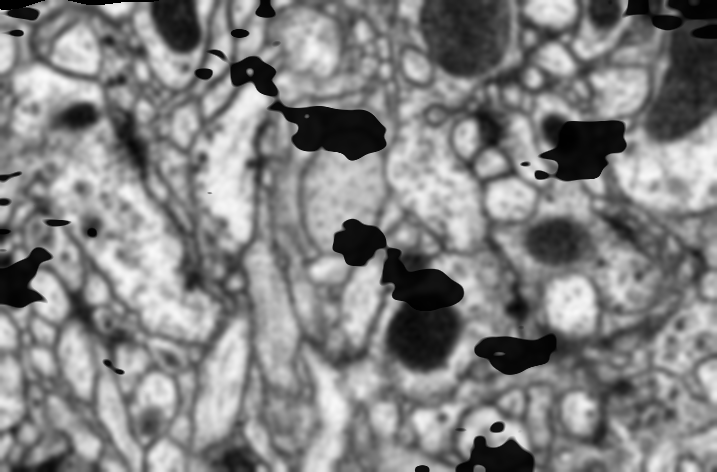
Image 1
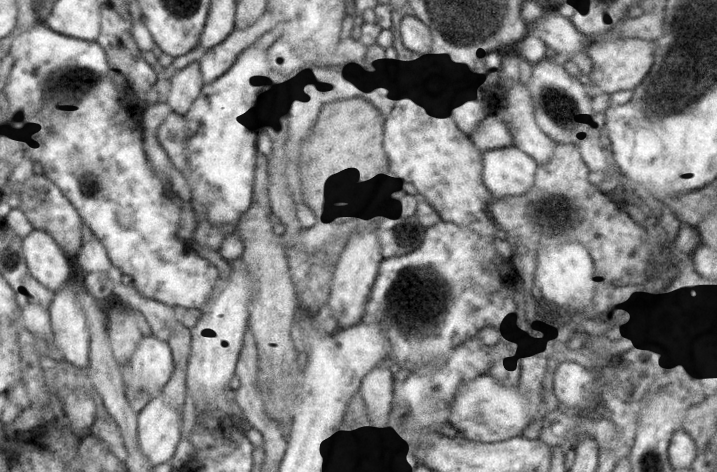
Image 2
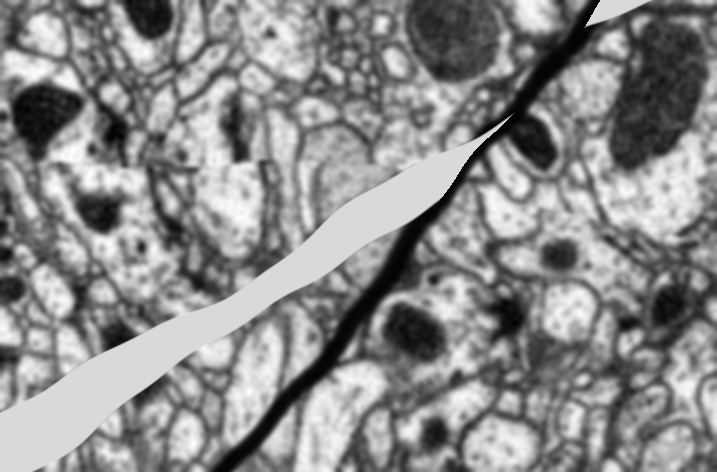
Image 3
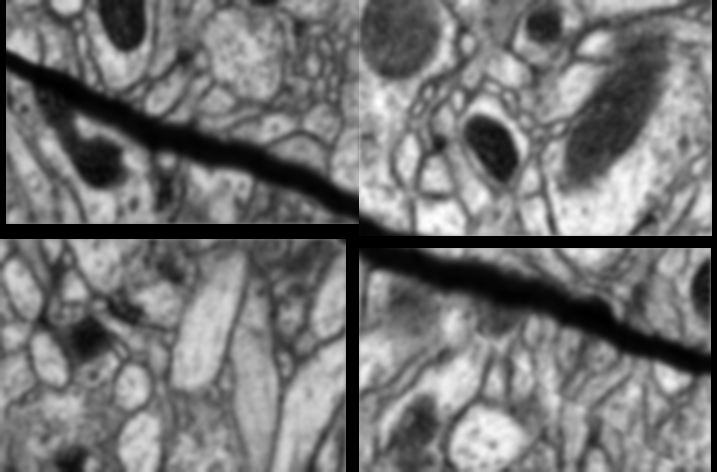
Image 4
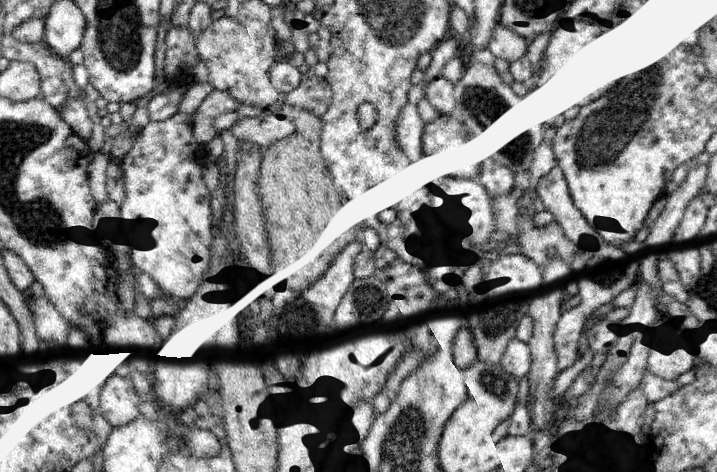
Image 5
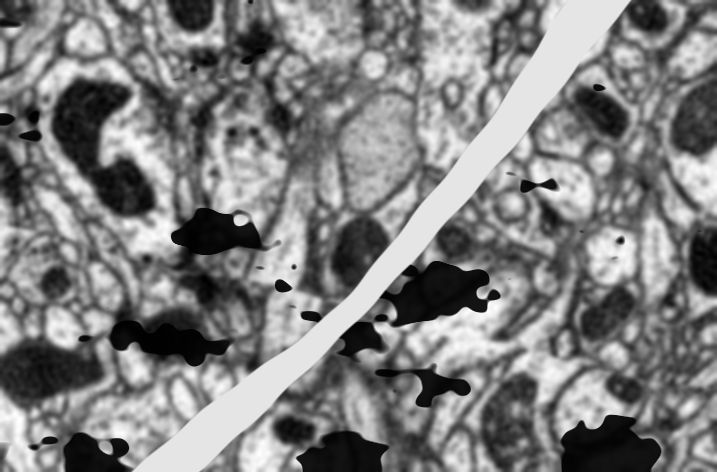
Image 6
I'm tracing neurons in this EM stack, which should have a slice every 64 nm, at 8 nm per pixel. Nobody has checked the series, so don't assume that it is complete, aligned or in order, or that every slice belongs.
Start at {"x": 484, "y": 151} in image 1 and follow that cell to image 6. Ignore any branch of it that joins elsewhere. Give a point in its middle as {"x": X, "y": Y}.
{"x": 561, "y": 134}

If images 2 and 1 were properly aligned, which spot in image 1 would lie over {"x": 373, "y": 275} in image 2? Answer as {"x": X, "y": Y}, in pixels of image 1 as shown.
{"x": 377, "y": 306}

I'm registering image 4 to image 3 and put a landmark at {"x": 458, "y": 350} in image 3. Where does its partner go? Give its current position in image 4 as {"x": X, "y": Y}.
{"x": 450, "y": 316}

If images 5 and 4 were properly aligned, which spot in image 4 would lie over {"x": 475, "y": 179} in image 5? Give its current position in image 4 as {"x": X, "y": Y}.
{"x": 459, "y": 201}

